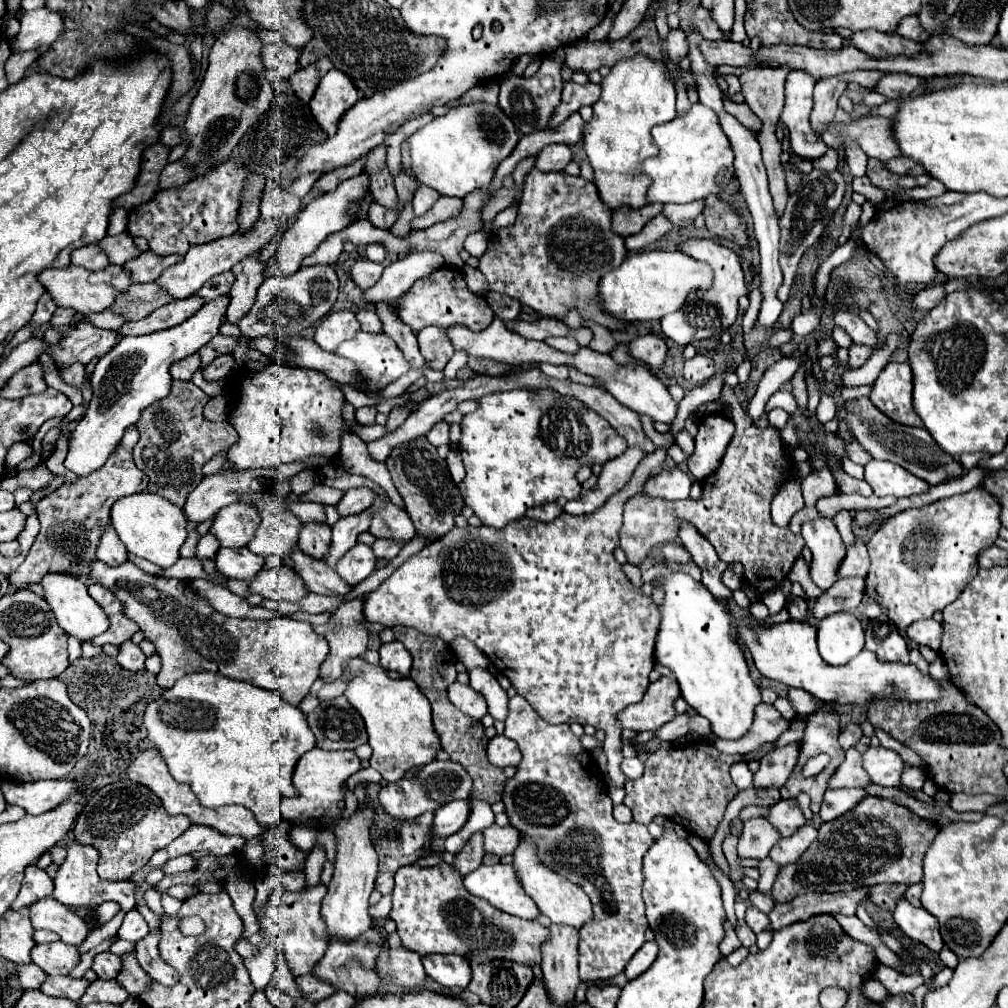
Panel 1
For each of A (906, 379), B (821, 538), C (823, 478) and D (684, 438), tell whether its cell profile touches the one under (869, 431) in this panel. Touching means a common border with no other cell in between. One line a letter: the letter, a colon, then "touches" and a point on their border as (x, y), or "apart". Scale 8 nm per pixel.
A: touches (891, 418)
B: apart
C: apart
D: apart

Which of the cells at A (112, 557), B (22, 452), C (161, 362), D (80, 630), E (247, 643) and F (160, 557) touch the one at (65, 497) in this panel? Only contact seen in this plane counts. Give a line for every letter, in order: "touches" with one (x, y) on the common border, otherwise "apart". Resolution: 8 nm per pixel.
A: touches (98, 539)
B: apart
C: touches (111, 452)
D: touches (58, 572)
E: touches (87, 566)
F: touches (119, 498)

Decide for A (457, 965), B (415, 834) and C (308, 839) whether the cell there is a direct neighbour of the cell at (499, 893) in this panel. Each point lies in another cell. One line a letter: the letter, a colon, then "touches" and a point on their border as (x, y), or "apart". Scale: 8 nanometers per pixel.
A: apart
B: apart
C: apart

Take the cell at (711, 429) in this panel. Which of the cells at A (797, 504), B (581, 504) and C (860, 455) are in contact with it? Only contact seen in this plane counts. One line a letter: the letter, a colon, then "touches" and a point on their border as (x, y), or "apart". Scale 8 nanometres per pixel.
A: apart
B: apart
C: apart

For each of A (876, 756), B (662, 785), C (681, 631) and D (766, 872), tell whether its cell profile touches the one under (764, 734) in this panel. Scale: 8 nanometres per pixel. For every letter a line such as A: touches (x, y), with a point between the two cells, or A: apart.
A: apart
B: touches (721, 750)
C: touches (746, 731)
D: apart

